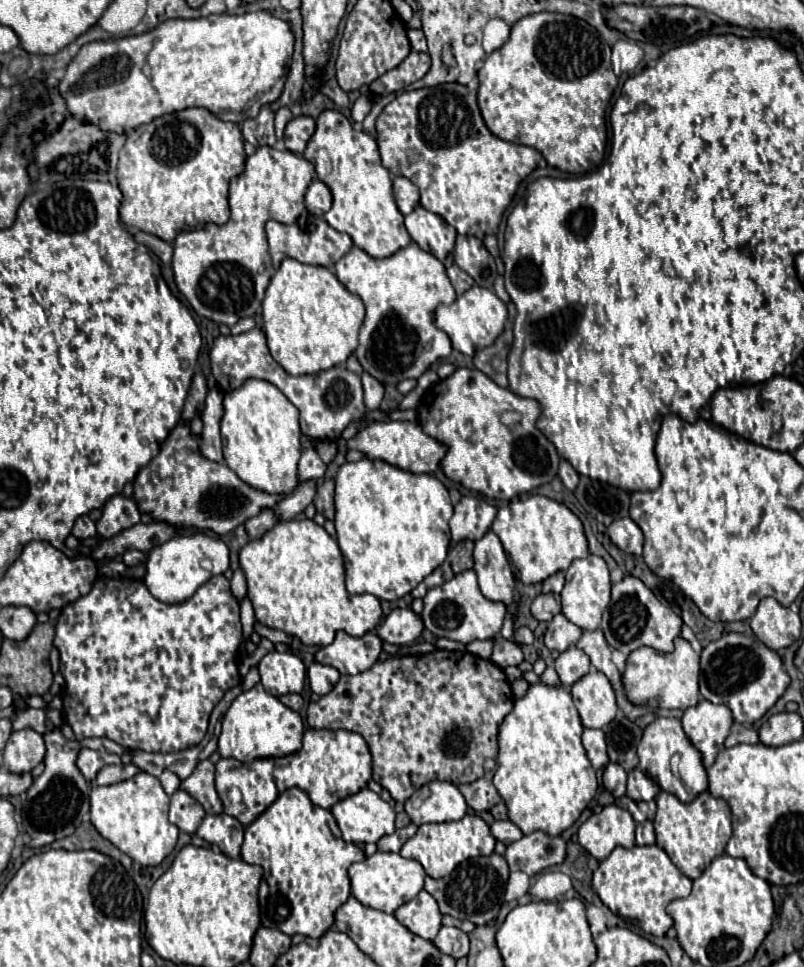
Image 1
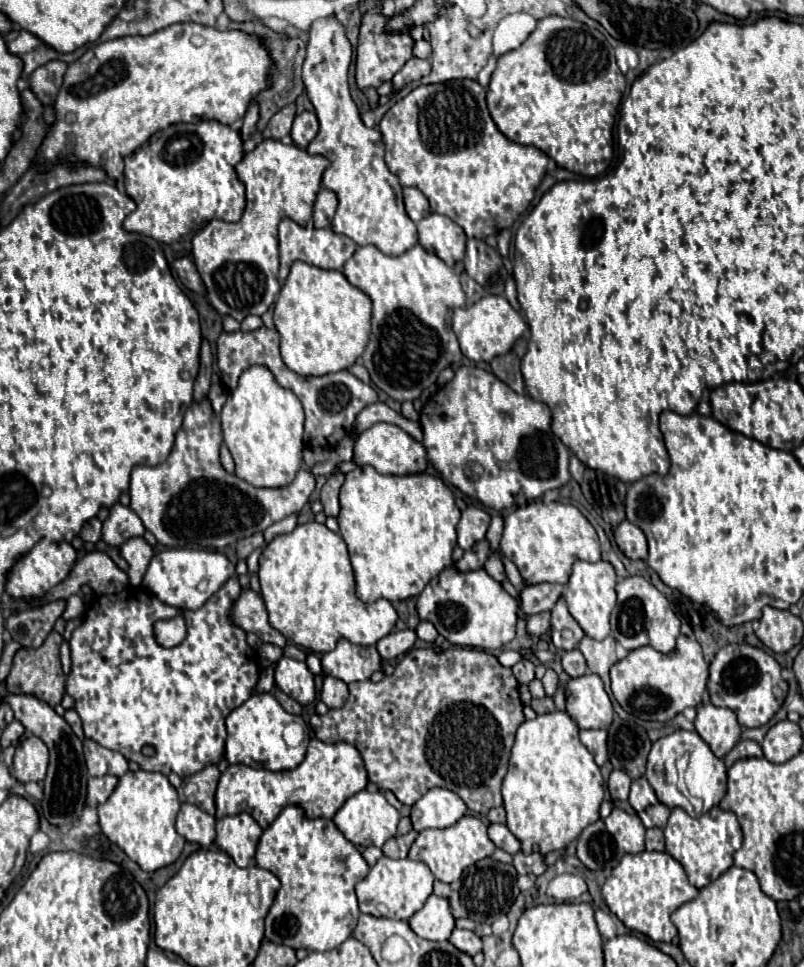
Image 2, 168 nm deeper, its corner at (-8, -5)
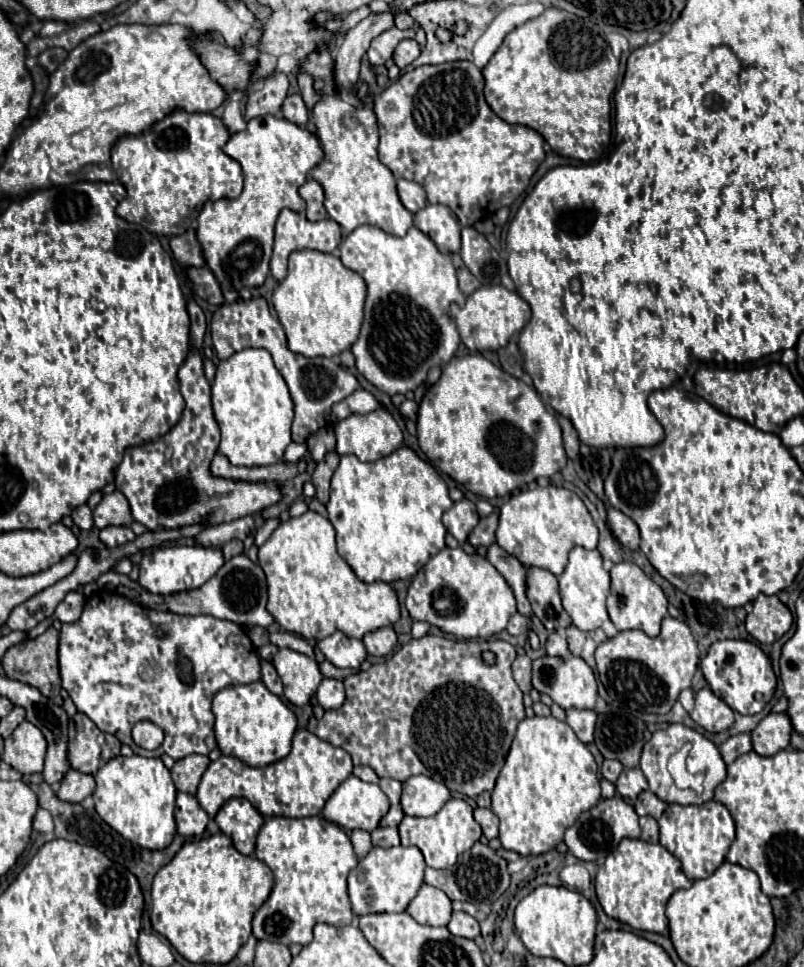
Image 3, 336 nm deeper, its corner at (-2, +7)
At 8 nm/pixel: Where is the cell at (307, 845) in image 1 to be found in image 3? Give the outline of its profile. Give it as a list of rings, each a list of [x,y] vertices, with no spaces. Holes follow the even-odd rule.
[[[271,816],[265,820],[257,834],[255,856],[265,862],[275,876],[275,886],[269,898],[253,916],[253,936],[257,940],[281,942],[281,944],[309,944],[313,940],[313,926],[319,922],[331,926],[347,926],[353,920],[353,910],[347,894],[347,874],[357,866],[357,856],[349,836],[335,826],[333,822],[323,820],[321,816],[307,818],[287,818],[287,816]]]

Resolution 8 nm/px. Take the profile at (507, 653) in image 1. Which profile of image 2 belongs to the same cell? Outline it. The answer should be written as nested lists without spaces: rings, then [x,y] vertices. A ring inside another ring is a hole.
[[[521,660],[513,666],[513,674],[519,680],[519,684],[529,686],[529,682],[535,678],[535,666],[529,660]]]

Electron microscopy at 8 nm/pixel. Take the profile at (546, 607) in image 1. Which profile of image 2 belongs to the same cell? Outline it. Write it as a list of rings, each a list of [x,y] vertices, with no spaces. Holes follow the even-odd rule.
[[[541,612],[527,618],[527,634],[529,636],[541,636],[549,630],[549,612]]]

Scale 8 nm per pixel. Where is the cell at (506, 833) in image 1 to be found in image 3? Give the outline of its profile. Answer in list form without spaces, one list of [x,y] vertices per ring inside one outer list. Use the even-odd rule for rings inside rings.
[[[477,808],[477,810],[475,810],[475,820],[481,824],[483,834],[485,834],[489,840],[493,840],[493,838],[499,836],[499,818],[497,818],[491,810],[487,810],[487,808]]]

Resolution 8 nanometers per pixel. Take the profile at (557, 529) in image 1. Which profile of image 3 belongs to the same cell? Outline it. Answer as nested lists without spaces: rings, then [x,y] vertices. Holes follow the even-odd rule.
[[[547,486],[533,490],[515,492],[499,510],[497,544],[511,556],[517,556],[521,564],[549,570],[559,576],[567,564],[567,554],[575,546],[595,548],[597,546],[597,526],[587,512],[585,504],[571,490]]]

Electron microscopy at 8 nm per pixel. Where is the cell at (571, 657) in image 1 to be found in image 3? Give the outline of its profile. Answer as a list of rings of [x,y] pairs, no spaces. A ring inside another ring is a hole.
[[[561,632],[549,634],[545,648],[547,648],[549,656],[561,656],[561,658],[569,658],[571,656],[571,652],[567,648],[567,640],[565,640],[565,636]]]

